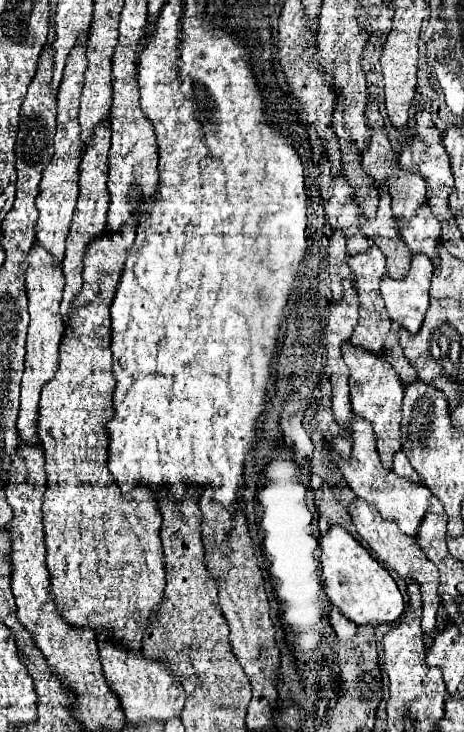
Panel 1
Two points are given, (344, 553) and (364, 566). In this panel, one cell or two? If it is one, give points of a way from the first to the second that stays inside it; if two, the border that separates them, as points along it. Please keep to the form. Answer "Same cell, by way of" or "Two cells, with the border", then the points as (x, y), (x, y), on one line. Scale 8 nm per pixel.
Same cell, by way of (353, 561)

